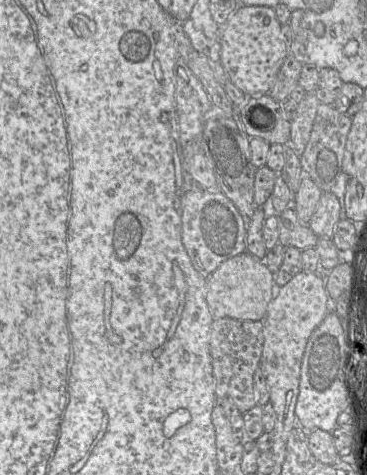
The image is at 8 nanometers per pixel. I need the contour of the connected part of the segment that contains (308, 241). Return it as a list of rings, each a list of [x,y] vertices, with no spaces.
[[[292,208],[280,212],[277,216],[279,229],[279,244],[295,247],[301,251],[314,247],[319,237],[310,229],[308,223],[303,223]]]

